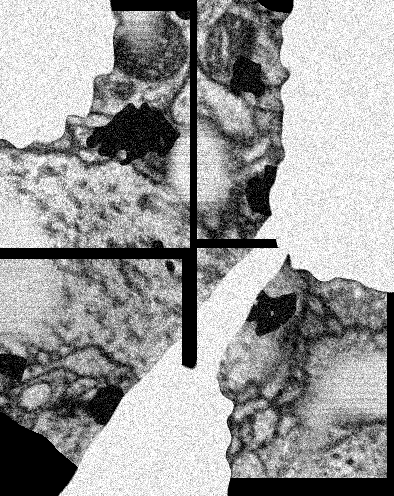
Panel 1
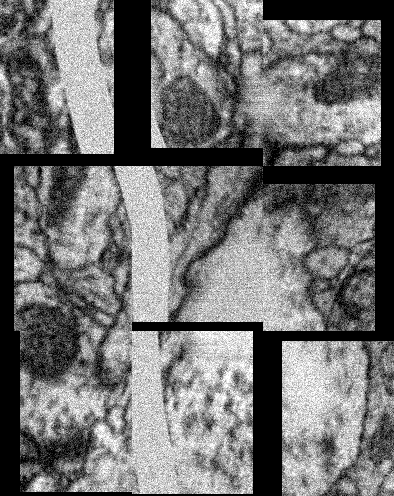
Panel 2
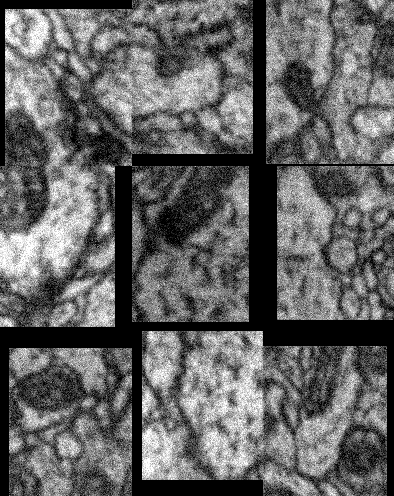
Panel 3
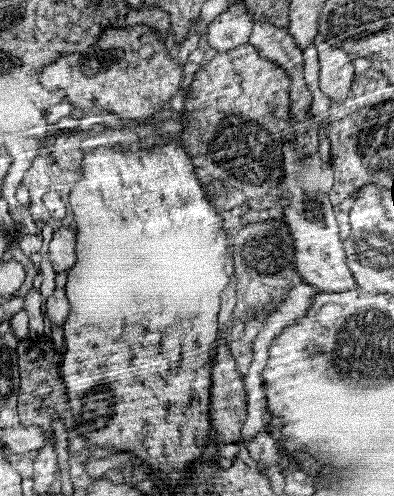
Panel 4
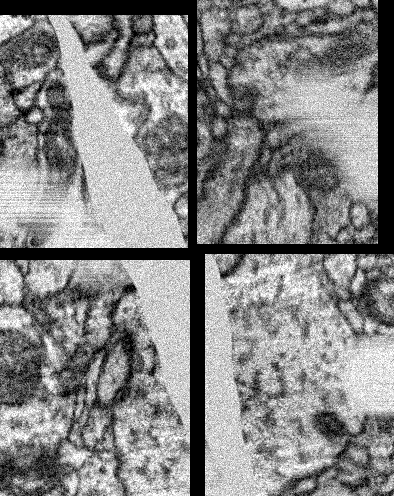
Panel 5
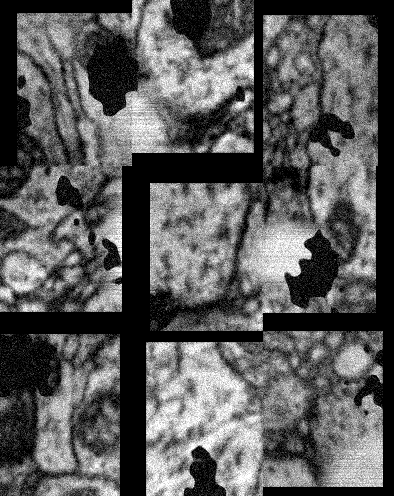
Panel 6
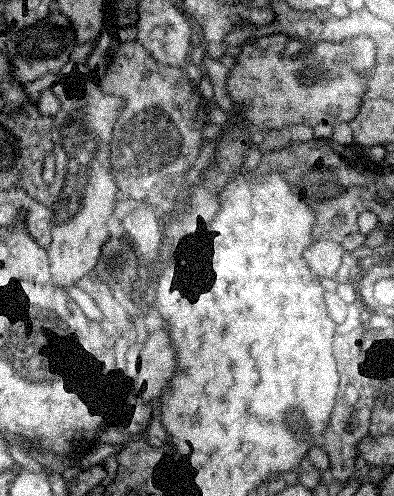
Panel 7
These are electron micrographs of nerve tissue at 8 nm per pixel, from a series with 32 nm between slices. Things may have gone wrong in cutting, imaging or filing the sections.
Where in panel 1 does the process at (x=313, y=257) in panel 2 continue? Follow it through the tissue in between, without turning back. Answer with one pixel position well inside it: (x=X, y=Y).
(x=87, y=361)

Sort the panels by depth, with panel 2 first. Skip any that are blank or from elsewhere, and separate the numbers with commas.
2, 5, 7, 3, 4, 6, 1

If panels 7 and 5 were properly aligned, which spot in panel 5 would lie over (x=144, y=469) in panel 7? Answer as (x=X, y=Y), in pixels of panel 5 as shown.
(x=100, y=484)

